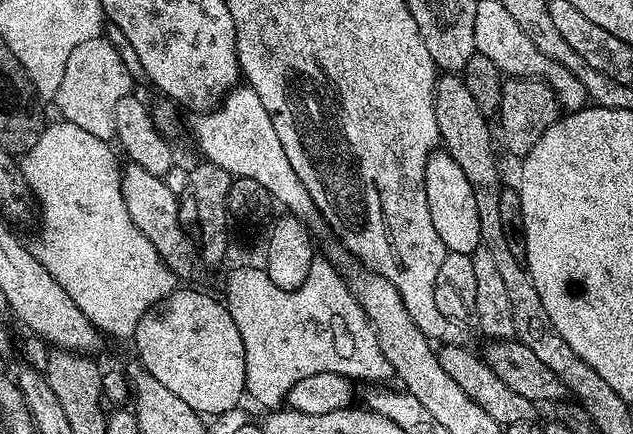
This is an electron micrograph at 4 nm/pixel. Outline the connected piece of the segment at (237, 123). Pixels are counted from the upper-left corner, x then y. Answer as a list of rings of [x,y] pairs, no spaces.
[[[237,85],[220,100],[215,109],[209,109],[197,114],[196,118],[196,143],[200,146],[200,151],[205,160],[218,169],[226,169],[226,173],[238,179],[249,179],[258,181],[262,189],[266,189],[269,200],[278,202],[284,206],[283,210],[287,214],[293,215],[296,219],[301,219],[303,223],[309,225],[321,222],[320,211],[314,205],[310,193],[306,193],[306,185],[302,185],[298,173],[290,166],[290,160],[286,157],[286,149],[282,149],[282,141],[278,141],[278,133],[274,133],[274,125],[270,121],[270,113],[266,113],[262,101],[258,101],[258,93],[247,85]]]

